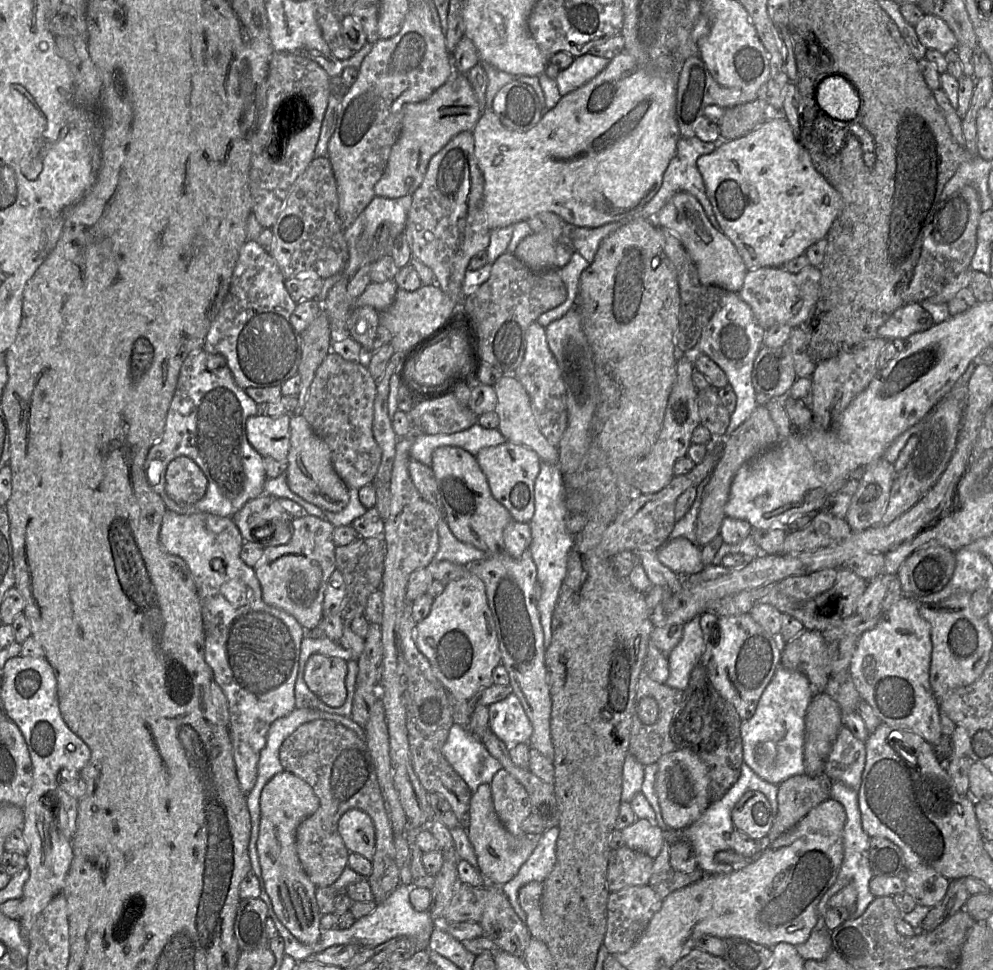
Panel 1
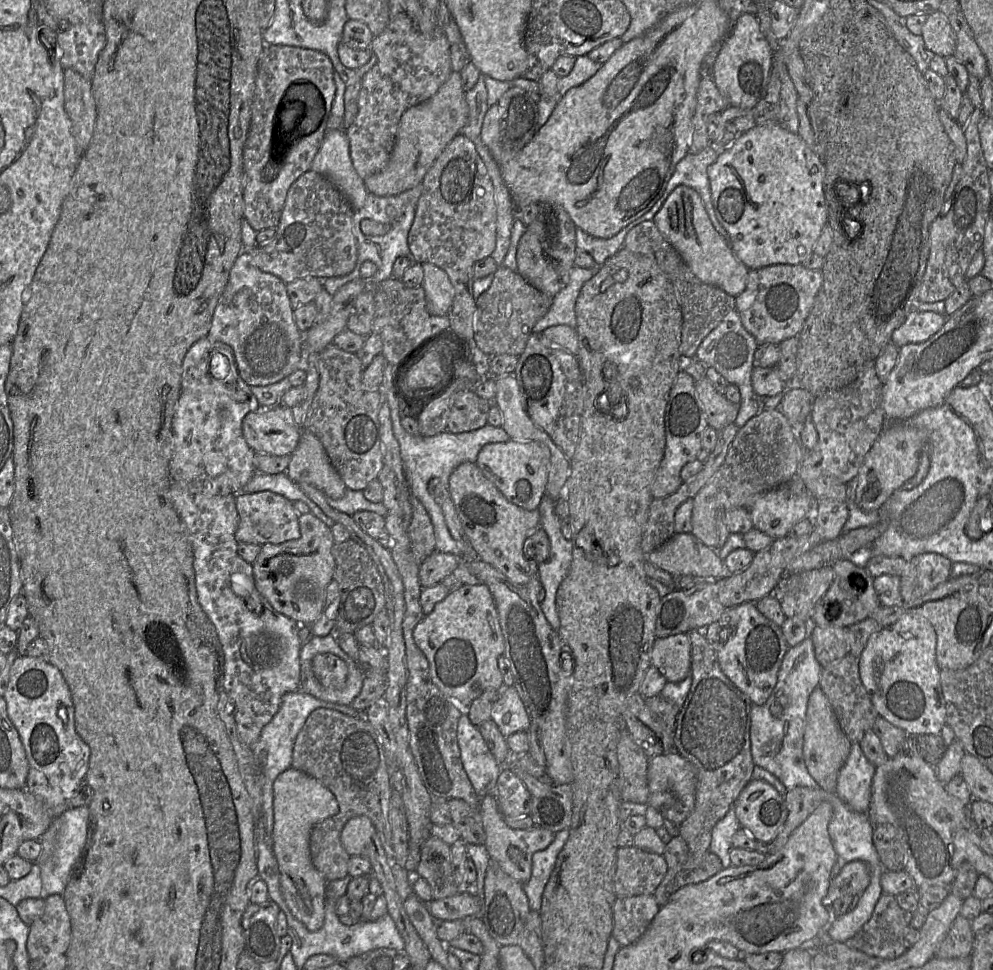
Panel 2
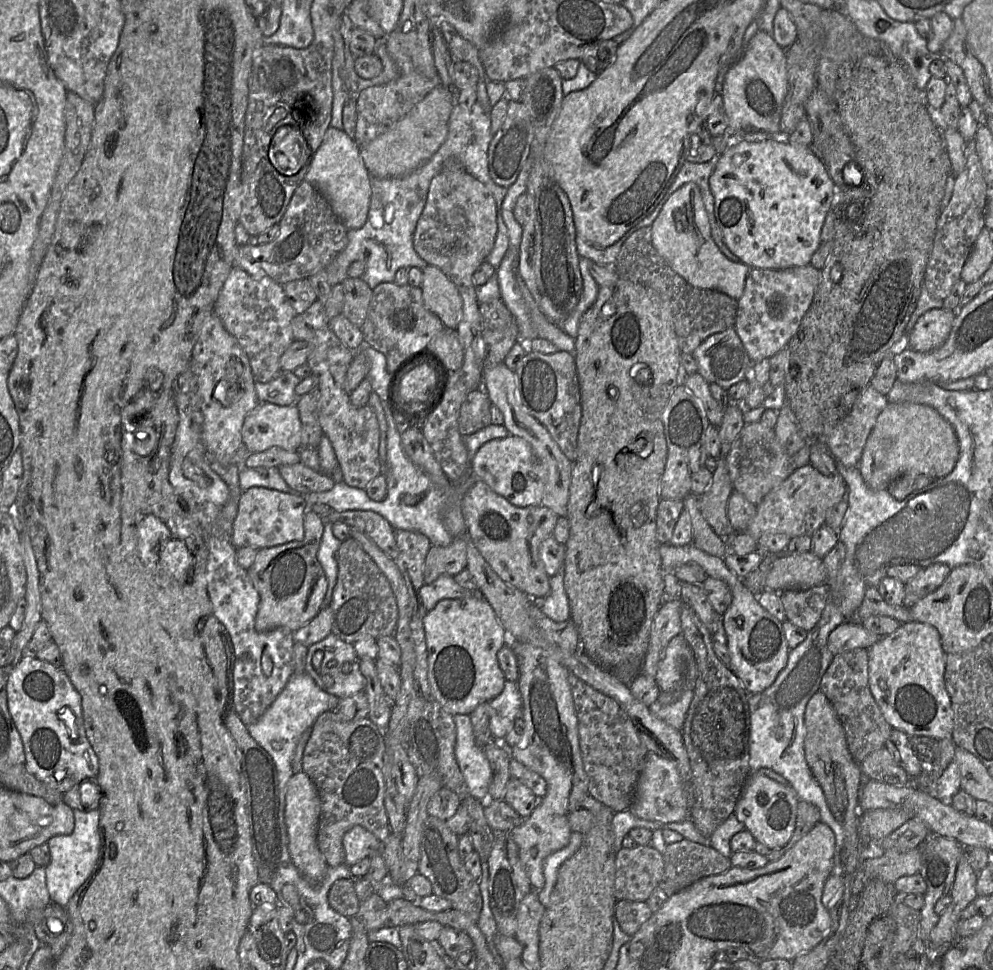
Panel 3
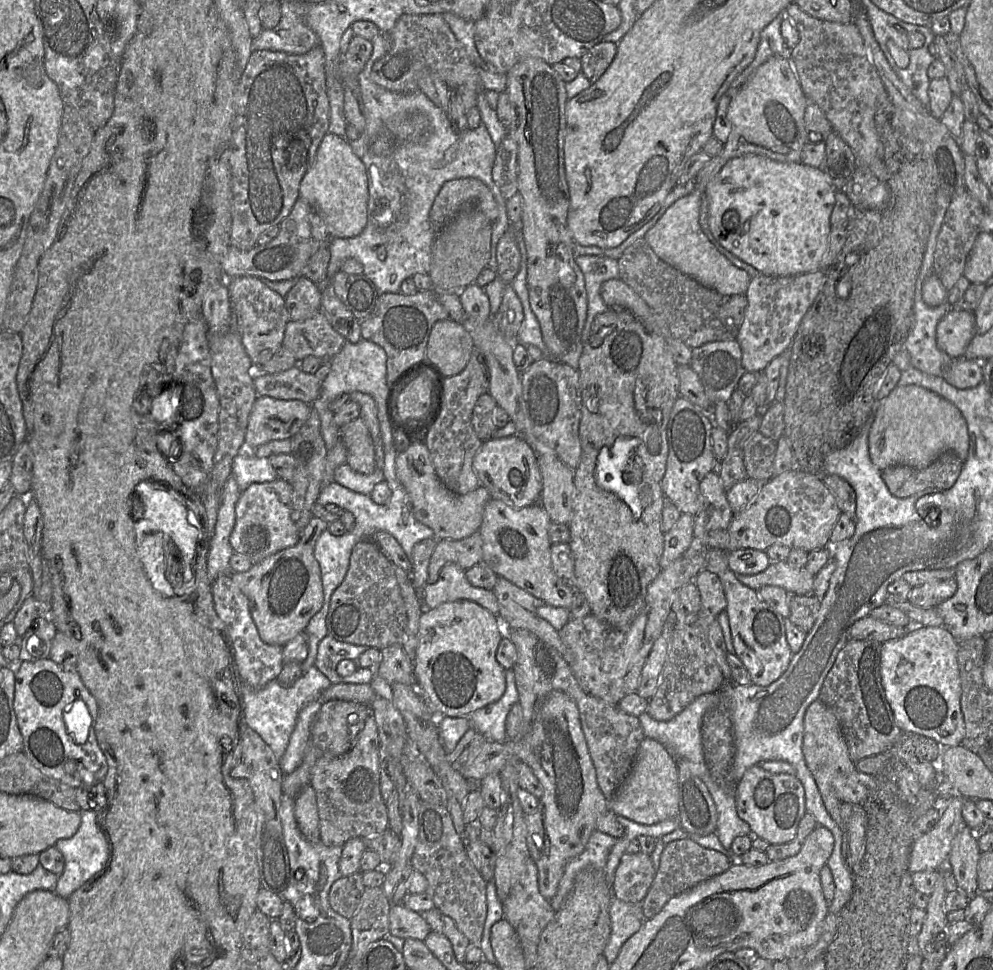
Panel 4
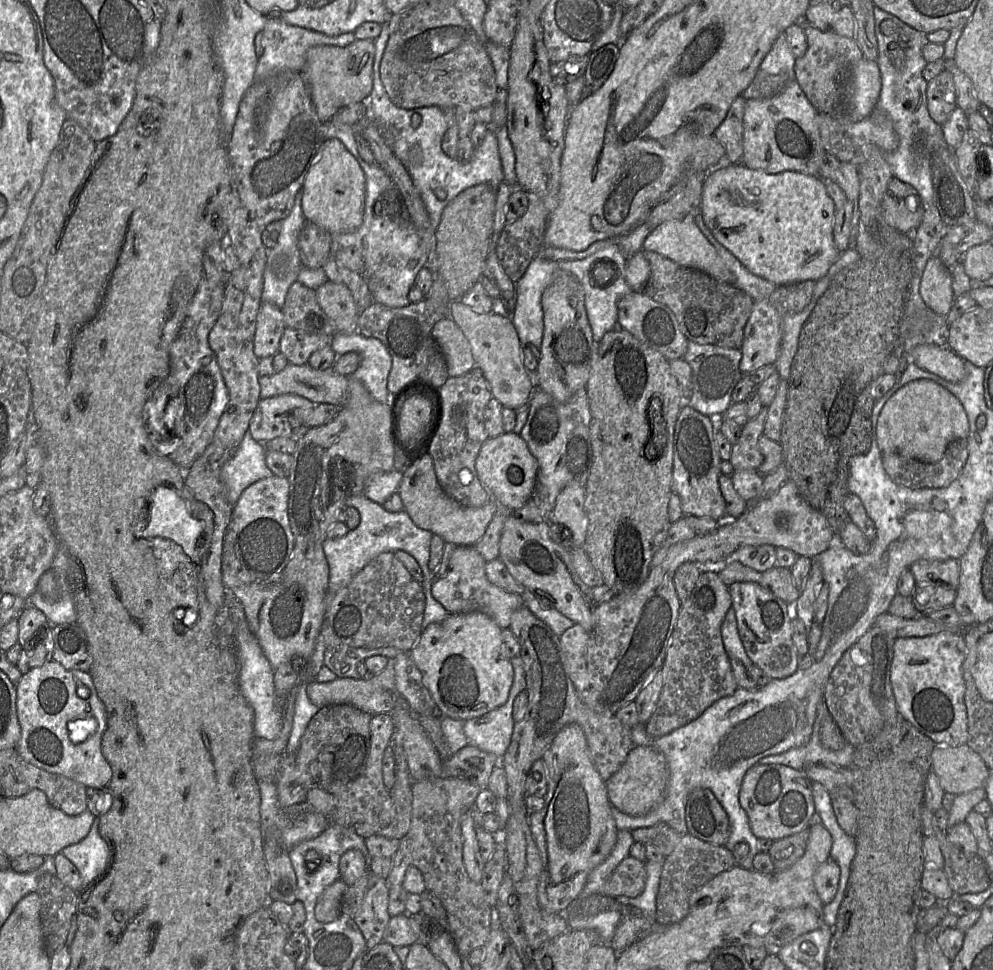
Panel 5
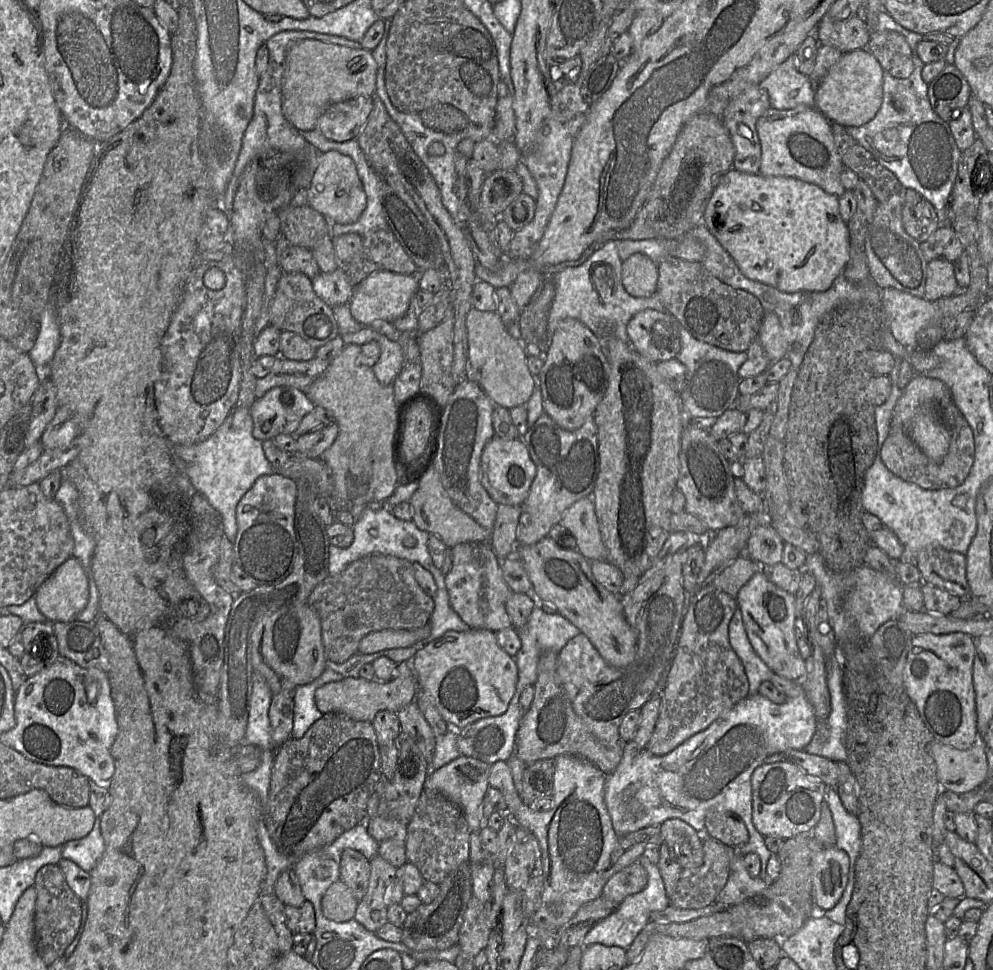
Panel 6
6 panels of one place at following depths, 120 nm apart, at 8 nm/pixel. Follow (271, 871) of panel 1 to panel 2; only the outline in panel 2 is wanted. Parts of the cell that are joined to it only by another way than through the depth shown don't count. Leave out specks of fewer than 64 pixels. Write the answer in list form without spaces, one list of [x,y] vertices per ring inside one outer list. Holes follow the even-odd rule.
[[[289,768],[273,783],[273,830],[271,847],[279,871],[279,887],[291,914],[309,931],[319,930],[324,923],[324,905],[327,880],[313,866],[309,840],[312,828],[318,822],[334,816],[338,803],[334,795],[320,782],[306,773]]]

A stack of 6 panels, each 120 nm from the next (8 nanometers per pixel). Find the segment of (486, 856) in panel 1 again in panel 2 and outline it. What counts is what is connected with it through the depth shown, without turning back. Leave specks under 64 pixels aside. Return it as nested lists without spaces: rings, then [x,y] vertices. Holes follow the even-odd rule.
[[[494,793],[487,794],[479,800],[479,810],[486,835],[484,846],[490,860],[499,865],[513,879],[522,884],[526,883],[531,877],[533,854],[546,849],[553,842],[555,833],[539,826],[533,826],[527,830],[509,827],[501,813]]]

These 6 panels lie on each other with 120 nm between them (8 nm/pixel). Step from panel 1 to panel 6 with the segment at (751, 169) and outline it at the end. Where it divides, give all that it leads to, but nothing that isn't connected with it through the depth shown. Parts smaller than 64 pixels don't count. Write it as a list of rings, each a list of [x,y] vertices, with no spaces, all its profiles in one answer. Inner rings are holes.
[[[732,168],[719,178],[707,203],[703,223],[747,278],[783,292],[825,291],[849,260],[848,222],[841,218],[838,197],[797,178],[749,174]]]

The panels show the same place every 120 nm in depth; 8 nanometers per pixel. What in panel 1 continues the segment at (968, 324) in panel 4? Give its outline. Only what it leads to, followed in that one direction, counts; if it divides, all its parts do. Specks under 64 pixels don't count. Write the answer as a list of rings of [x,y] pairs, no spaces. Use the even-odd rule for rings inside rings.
[[[904,303],[878,329],[877,336],[888,340],[905,340],[933,325],[932,316],[920,303]]]

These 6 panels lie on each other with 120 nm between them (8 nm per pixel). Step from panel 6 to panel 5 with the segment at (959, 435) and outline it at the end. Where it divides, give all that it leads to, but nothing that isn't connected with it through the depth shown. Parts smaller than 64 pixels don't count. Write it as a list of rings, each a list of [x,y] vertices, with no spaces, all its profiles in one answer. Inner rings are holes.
[[[967,439],[951,442],[942,459],[934,464],[923,463],[897,452],[882,454],[884,470],[891,480],[911,489],[950,486],[959,477],[967,458]]]

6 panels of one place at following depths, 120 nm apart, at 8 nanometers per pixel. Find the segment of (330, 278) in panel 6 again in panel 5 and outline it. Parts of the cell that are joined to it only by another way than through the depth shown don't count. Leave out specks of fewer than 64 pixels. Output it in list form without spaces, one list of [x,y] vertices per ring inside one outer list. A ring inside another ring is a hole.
[[[328,280],[316,289],[316,298],[338,332],[351,334],[358,331],[360,312],[346,285]]]

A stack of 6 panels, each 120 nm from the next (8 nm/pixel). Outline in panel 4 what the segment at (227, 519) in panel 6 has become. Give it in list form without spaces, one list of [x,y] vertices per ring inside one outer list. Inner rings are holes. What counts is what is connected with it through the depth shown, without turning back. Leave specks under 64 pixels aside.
[[[243,451],[234,458],[232,476],[236,479],[241,492],[253,483],[271,482],[278,479],[268,458],[256,457],[248,451]]]

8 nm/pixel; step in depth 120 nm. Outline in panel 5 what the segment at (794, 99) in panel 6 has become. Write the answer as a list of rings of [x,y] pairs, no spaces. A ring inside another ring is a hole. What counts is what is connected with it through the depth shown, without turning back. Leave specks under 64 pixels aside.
[[[781,33],[763,58],[755,77],[742,92],[741,97],[746,100],[771,98],[793,80],[796,80],[795,56],[788,47],[785,33]]]

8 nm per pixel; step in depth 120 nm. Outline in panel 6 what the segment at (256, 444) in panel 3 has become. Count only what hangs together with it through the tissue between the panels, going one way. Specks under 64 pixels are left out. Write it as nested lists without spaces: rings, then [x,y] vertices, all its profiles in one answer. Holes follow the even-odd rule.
[[[291,386],[274,387],[250,407],[253,436],[263,442],[279,434],[293,435],[303,417],[314,408],[306,392]]]

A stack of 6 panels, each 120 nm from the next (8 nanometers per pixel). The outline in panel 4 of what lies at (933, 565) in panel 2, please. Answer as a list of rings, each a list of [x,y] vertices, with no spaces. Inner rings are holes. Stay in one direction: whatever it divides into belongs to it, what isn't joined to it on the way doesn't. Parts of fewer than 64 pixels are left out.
[[[955,578],[926,583],[911,588],[908,602],[920,608],[936,608],[942,602],[951,598],[957,591]]]

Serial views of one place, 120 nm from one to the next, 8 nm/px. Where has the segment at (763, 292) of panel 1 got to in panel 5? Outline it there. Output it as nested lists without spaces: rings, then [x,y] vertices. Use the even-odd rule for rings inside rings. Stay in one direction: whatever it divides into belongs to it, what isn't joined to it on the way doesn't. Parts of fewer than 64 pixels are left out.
[[[806,280],[779,285],[767,298],[754,302],[751,315],[744,327],[744,338],[740,347],[742,359],[739,368],[742,373],[754,372],[777,361],[782,340],[782,319],[787,313],[799,313],[805,308],[811,300],[815,283],[814,280]]]

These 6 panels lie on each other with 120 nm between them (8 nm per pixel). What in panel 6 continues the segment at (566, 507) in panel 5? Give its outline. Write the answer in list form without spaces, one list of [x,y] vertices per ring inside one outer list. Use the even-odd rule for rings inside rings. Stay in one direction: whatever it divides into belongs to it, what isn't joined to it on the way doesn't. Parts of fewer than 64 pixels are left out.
[[[582,498],[570,506],[559,522],[576,539],[576,550],[590,561],[606,561],[607,549],[602,542],[594,502]]]

